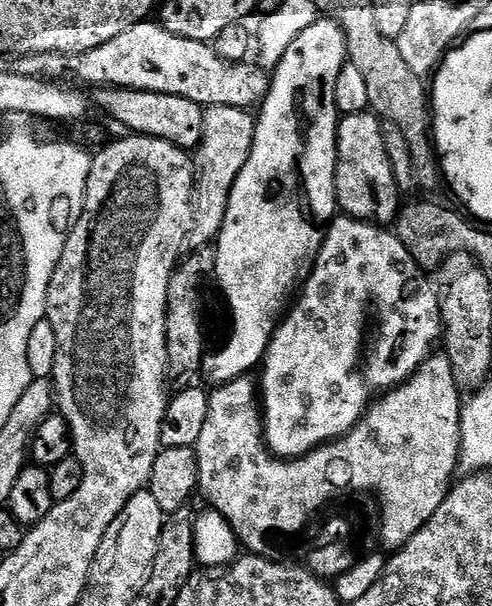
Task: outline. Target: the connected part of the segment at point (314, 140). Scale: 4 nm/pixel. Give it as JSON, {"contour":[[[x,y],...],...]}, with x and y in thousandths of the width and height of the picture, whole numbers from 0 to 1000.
{"contour":[[[646,30],[632,43],[624,43],[624,50],[616,50],[616,56],[608,56],[608,63],[600,63],[600,69],[591,69],[591,78],[583,81],[583,89],[575,89],[575,96],[563,104],[563,111],[553,114],[547,152],[537,165],[530,167],[526,190],[520,193],[522,213],[510,241],[510,254],[470,314],[449,386],[437,398],[437,457],[441,455],[443,465],[449,467],[449,482],[457,487],[459,498],[465,500],[467,518],[474,520],[474,550],[467,551],[465,563],[443,581],[427,579],[409,601],[404,620],[411,629],[419,627],[419,630],[415,629],[419,635],[447,637],[488,620],[506,620],[512,616],[512,607],[516,606],[516,612],[537,596],[539,581],[547,574],[555,550],[563,546],[563,538],[575,526],[575,517],[589,507],[600,483],[618,470],[636,449],[652,403],[661,398],[661,378],[669,375],[673,365],[687,355],[681,281],[685,279],[685,206],[689,203],[689,186],[681,175],[681,135],[689,129],[689,116],[701,104],[705,104],[701,58],[693,45],[679,33]]]}

